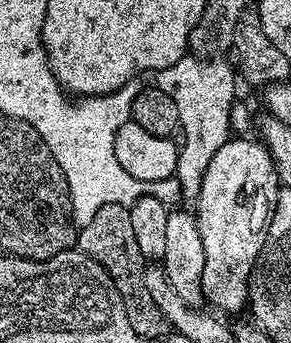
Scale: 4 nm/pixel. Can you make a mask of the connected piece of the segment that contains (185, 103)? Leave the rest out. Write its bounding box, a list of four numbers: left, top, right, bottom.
[154,55,237,201]

